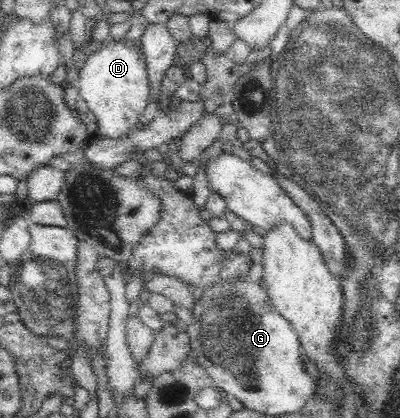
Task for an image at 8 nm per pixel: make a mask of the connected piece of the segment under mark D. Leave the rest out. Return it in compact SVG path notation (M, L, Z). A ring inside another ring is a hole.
M106 42L102 50L94 52L92 56L84 62L83 68L79 71L79 94L86 101L88 110L92 111L96 121L92 126L96 136L105 136L106 139L124 139L128 138L134 131L138 130L136 124L139 122L140 114L146 110L149 100L149 76L147 73L147 64L142 54L134 50L134 44L124 44L124 42Z

